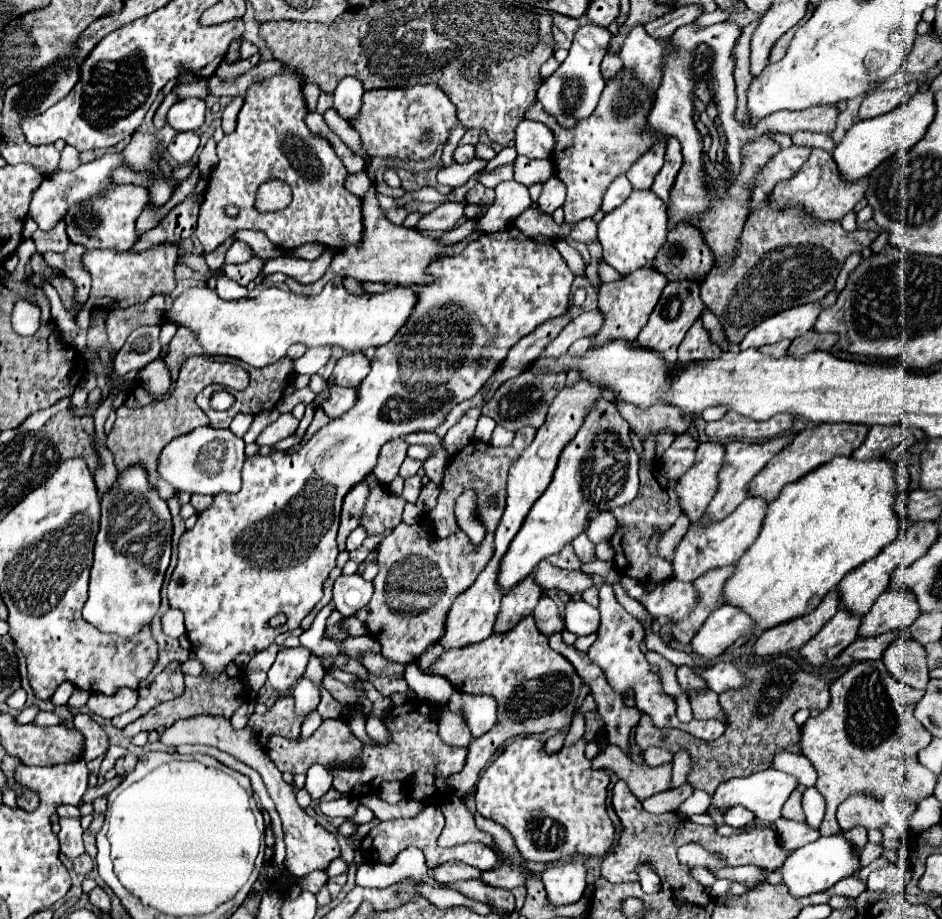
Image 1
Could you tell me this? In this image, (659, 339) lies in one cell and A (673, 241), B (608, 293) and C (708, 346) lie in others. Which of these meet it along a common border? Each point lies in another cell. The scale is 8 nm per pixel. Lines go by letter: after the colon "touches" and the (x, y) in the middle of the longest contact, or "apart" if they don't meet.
A: touches (687, 279)
B: touches (652, 311)
C: touches (684, 337)

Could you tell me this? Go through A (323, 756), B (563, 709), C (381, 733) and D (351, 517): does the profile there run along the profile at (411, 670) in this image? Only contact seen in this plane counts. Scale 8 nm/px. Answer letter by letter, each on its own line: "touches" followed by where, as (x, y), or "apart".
A: touches (427, 703)
B: touches (446, 678)
C: apart
D: apart

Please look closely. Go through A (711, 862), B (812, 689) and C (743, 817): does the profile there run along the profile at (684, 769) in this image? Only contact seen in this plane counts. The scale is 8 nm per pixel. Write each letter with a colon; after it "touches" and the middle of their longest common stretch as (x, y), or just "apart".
A: apart
B: touches (691, 759)
C: apart

